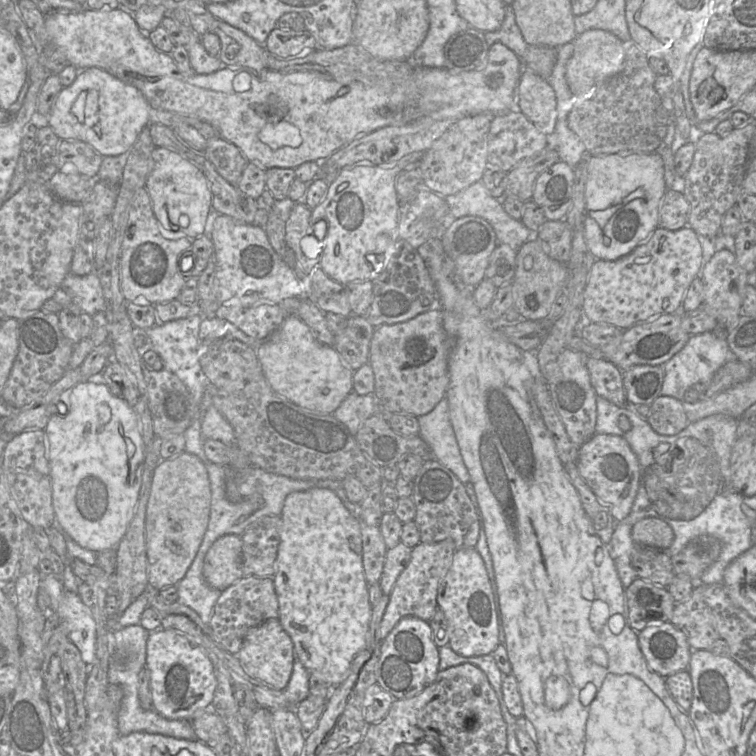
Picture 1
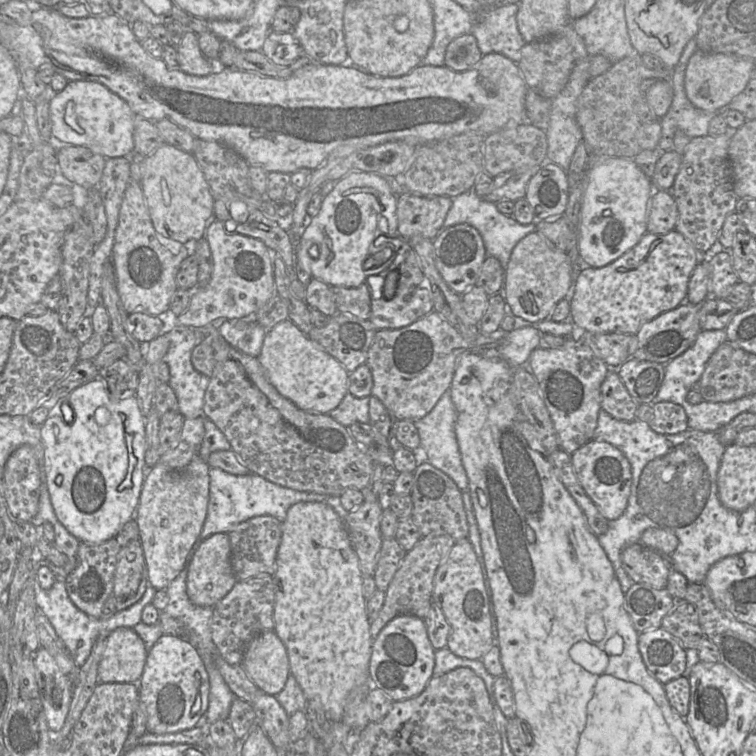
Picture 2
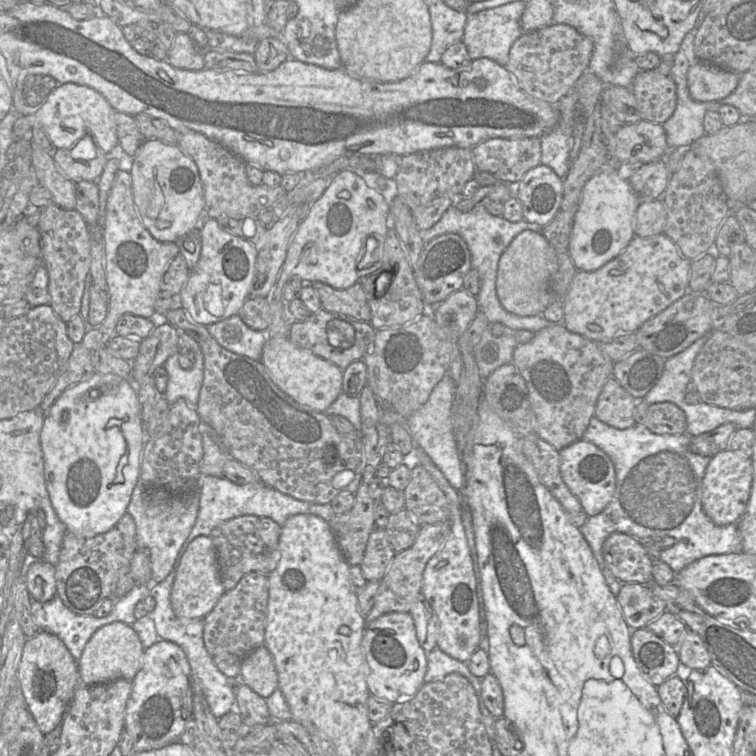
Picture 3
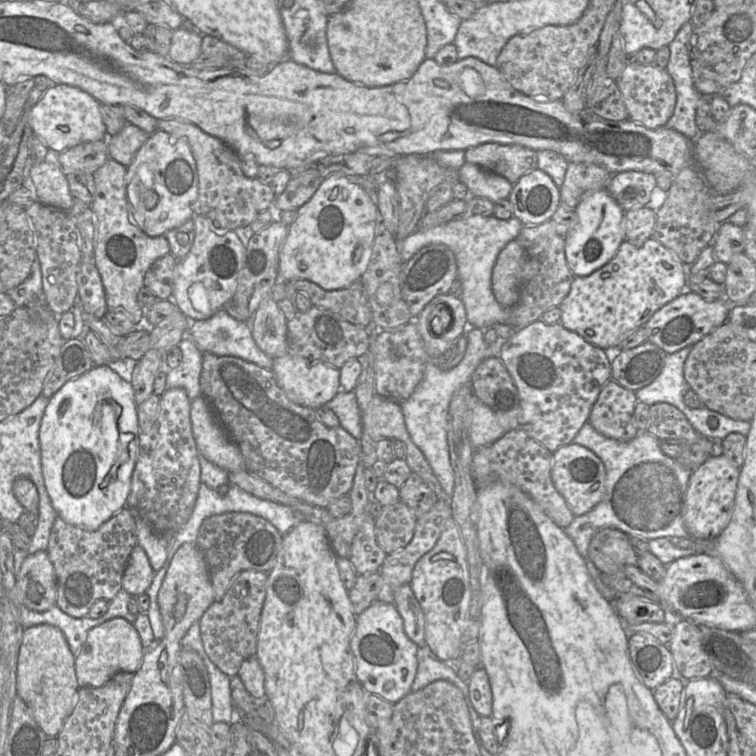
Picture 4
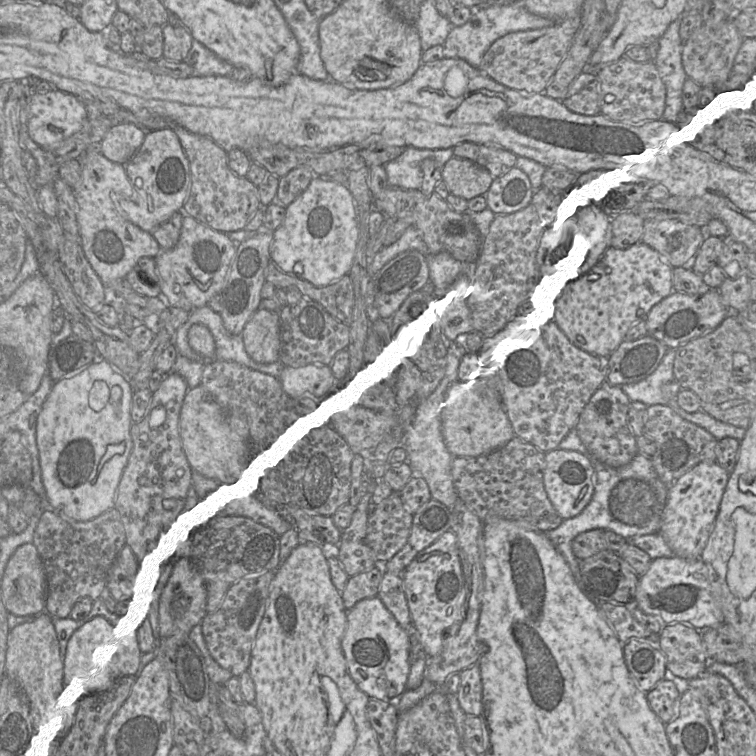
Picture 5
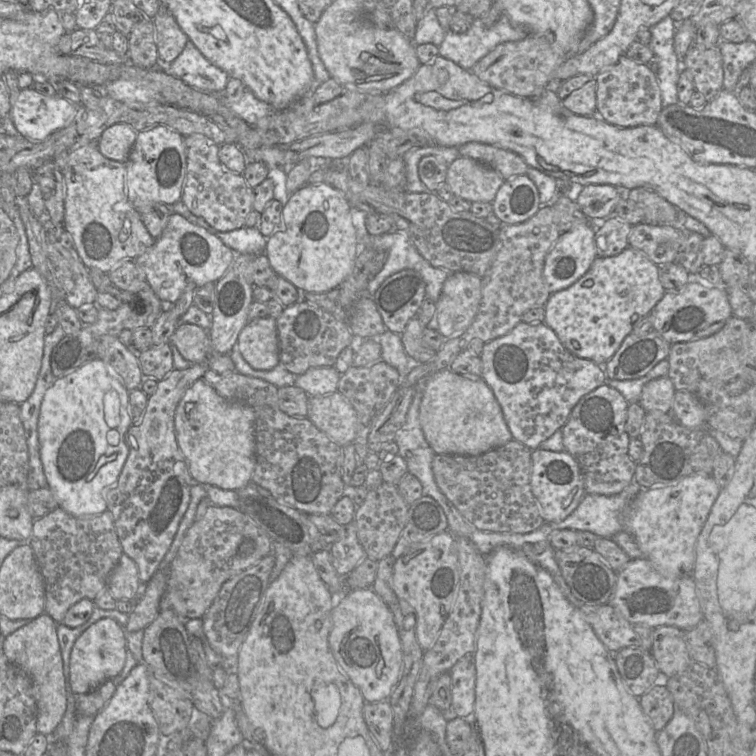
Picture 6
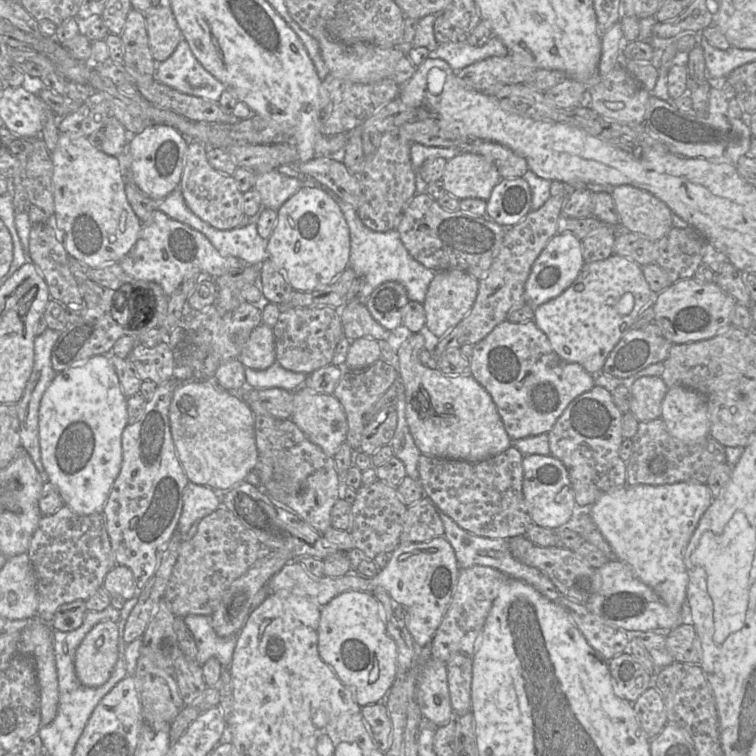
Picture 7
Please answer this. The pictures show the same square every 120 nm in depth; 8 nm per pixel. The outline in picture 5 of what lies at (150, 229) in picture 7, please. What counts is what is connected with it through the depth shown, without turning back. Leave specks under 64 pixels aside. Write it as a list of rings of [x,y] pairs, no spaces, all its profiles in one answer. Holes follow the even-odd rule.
[[[184,215],[177,243],[170,249],[162,249],[154,257],[160,278],[161,293],[172,307],[191,312],[206,306],[224,285],[237,244],[226,233],[214,230],[190,215]]]

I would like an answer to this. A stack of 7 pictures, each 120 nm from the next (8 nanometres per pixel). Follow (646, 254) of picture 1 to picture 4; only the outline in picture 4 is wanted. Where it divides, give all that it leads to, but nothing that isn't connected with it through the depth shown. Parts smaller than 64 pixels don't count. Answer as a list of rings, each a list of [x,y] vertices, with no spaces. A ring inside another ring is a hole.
[[[653,237],[644,241],[640,246],[635,246],[634,244],[631,244],[627,241],[623,241],[614,257],[603,267],[594,271],[588,276],[574,277],[569,293],[559,306],[561,309],[560,323],[564,328],[577,333],[590,344],[608,352],[616,351],[628,334],[635,331],[639,327],[644,326],[656,311],[658,311],[667,303],[673,301],[684,290],[687,290],[687,280],[689,282],[689,276],[690,266],[682,263],[671,250],[662,245],[659,241],[655,240]]]

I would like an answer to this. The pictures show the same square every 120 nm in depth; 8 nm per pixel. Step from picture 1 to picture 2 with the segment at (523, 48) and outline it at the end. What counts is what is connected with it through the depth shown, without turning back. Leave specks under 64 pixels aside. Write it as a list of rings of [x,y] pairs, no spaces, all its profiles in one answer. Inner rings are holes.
[[[519,4],[484,6],[484,9],[485,11],[483,13],[475,17],[471,30],[481,53],[483,55],[499,53],[518,64],[521,59],[521,49],[525,44],[517,26],[516,15]]]

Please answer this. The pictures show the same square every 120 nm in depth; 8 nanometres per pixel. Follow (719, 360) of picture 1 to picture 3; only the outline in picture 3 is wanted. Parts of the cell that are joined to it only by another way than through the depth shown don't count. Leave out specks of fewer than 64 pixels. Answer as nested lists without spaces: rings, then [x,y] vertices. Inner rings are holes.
[[[705,335],[682,352],[666,359],[664,371],[656,385],[643,400],[651,405],[672,402],[683,409],[687,385],[691,382],[694,361],[709,335]]]

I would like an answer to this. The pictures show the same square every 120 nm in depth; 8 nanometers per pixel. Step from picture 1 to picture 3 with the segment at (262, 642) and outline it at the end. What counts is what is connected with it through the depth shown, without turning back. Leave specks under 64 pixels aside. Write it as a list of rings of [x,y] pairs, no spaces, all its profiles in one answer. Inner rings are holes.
[[[264,644],[245,656],[241,663],[239,680],[264,698],[278,688],[274,660]]]

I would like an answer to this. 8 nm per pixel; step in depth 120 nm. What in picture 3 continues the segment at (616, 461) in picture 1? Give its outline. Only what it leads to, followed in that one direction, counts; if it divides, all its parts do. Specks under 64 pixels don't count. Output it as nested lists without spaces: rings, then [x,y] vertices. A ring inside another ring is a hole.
[[[578,440],[559,451],[560,474],[588,516],[599,514],[610,502],[616,483],[615,468],[609,456],[595,444]]]

